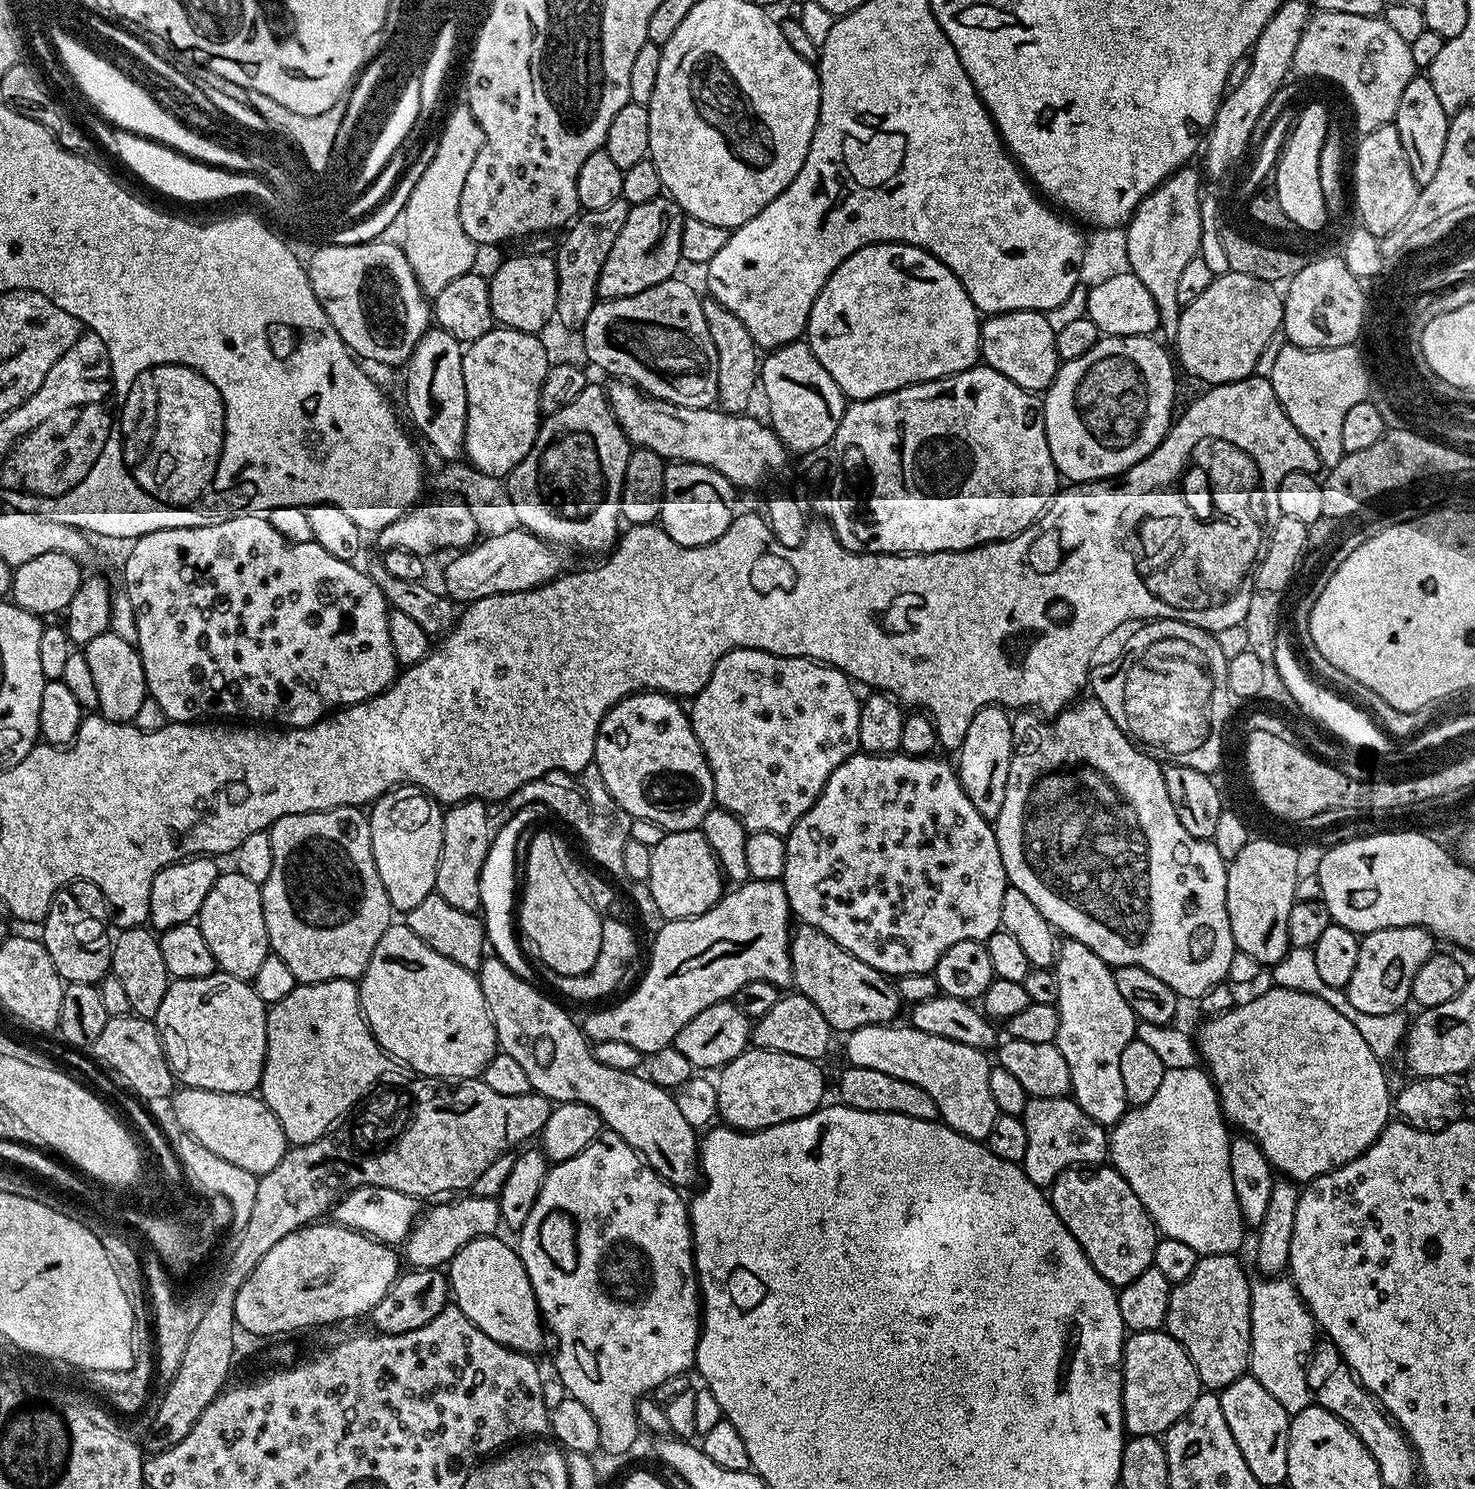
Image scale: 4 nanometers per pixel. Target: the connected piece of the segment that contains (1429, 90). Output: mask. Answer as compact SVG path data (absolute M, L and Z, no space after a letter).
M1417 74L1407 84L1406 90L1402 90L1402 102L1398 102L1394 123L1398 130L1398 138L1402 142L1402 150L1406 150L1406 162L1410 162L1410 174L1414 174L1417 186L1431 182L1438 171L1438 165L1442 163L1449 119L1450 113L1442 110L1442 101L1428 81L1427 75Z

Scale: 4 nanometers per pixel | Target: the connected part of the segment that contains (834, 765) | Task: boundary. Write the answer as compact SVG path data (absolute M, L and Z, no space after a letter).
M735 648L733 652L726 653L714 666L714 670L710 674L710 682L706 682L703 690L691 701L692 708L690 707L692 729L702 746L704 757L714 778L715 803L738 817L744 829L749 833L769 832L787 837L794 825L802 818L802 814L806 814L810 810L810 806L814 806L814 802L822 794L830 774L834 774L834 770L838 770L838 766L842 762L846 762L846 758L856 755L860 748L858 718L860 717L861 701L858 696L856 700L855 690L857 691L853 681L843 672L839 672L831 664L822 664L818 660L808 660L804 656L775 656L753 648Z

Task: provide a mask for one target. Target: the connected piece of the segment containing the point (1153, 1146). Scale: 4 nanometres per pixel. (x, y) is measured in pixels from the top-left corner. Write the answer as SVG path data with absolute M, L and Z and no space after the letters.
M1113 1124L1108 1137L1108 1155L1111 1167L1130 1182L1130 1190L1134 1190L1138 1202L1146 1206L1146 1214L1150 1214L1156 1223L1161 1237L1183 1242L1196 1252L1197 1257L1241 1251L1246 1225L1234 1194L1234 1181L1230 1178L1228 1128L1222 1132L1120 1132L1117 1124Z

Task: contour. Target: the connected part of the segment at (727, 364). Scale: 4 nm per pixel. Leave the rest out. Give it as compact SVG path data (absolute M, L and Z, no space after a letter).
M708 298L703 301L706 314L706 330L710 330L710 338L718 350L718 404L729 414L744 414L749 411L748 403L752 400L752 391L758 388L758 373L762 363L754 338L750 338L750 330L742 326L742 321L734 318L726 306Z

